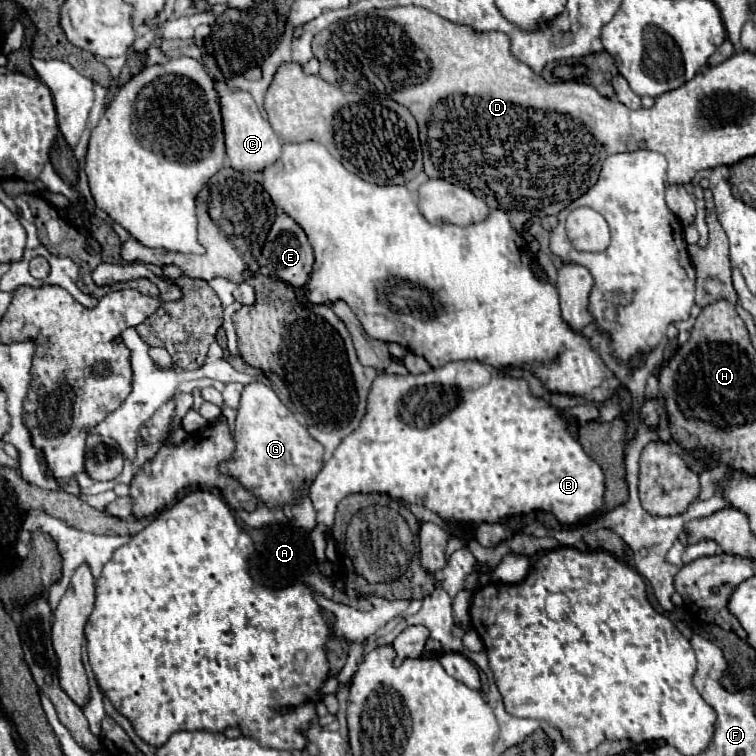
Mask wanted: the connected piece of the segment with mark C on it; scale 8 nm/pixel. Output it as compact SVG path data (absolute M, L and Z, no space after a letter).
M217 83L217 93L219 93L219 101L221 101L225 145L227 145L227 155L229 155L231 167L235 171L261 173L263 169L267 169L271 163L275 163L279 159L283 141L279 139L279 135L275 135L269 121L263 119L253 97L247 91L233 91L225 83Z

